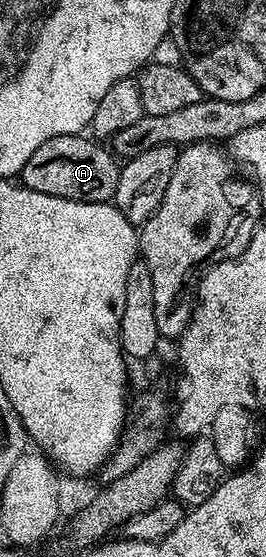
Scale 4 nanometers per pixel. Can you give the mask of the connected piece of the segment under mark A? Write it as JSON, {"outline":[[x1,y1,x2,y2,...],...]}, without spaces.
{"outline":[[82,134,56,136,52,140,44,140,44,144,40,144,40,148,36,148,36,152,32,152,31,158,28,159,28,164,24,164,20,175,21,185,32,192,44,192,48,196,56,196,64,200,110,202,116,192,120,162,107,147,106,151,102,146,105,145,101,141]]}

